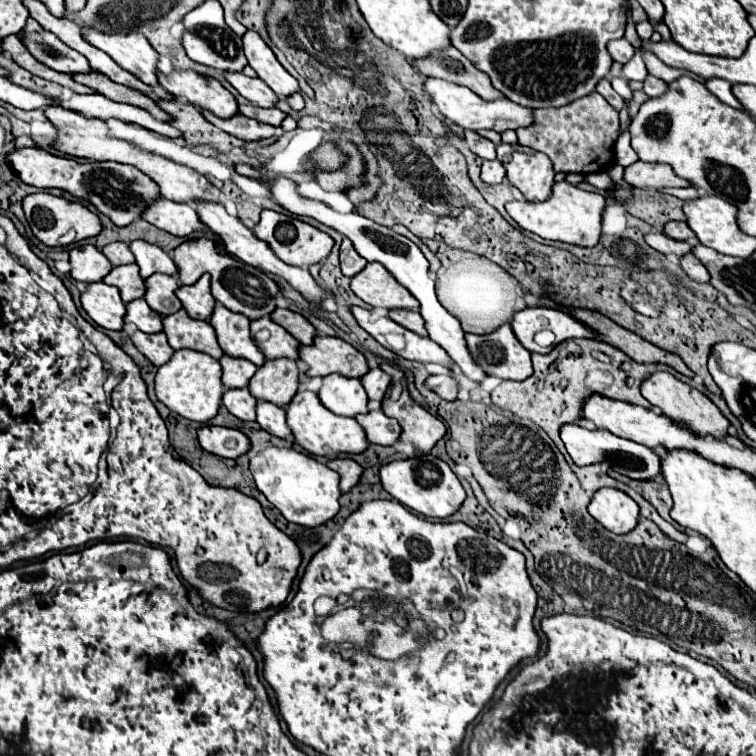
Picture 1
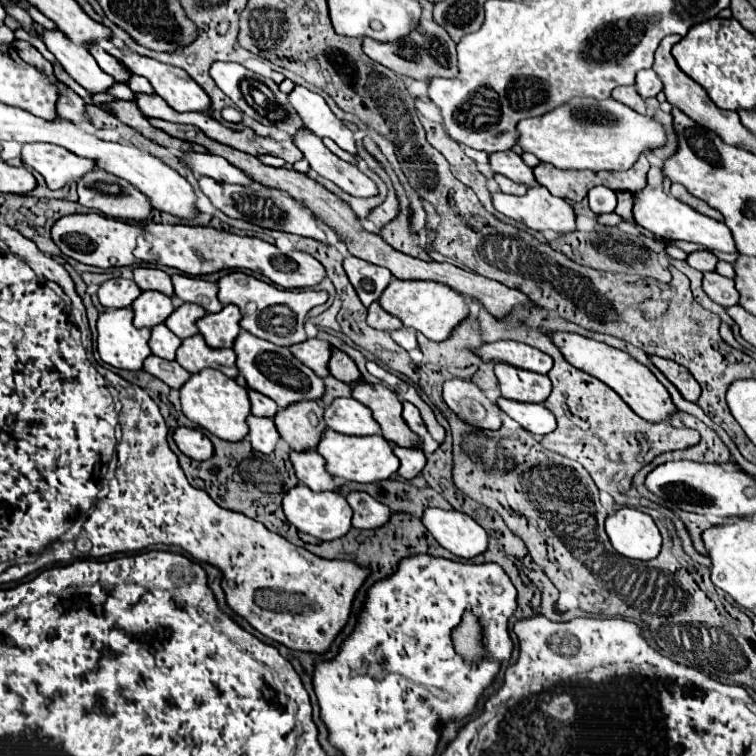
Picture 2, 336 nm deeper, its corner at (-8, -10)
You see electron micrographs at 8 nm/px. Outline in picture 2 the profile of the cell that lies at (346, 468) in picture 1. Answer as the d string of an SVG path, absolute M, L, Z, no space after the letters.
M349 493L347 503L353 509L353 527L357 529L379 529L391 517L391 509L367 493Z

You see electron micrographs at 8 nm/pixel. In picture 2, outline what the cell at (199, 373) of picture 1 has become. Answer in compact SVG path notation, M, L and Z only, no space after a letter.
M203 369L201 373L191 375L191 379L179 389L181 391L181 407L183 413L197 423L199 427L207 429L215 437L223 441L241 441L247 437L247 417L251 415L251 403L247 397L247 389L237 385L235 379L229 379L227 375L221 375L215 369Z

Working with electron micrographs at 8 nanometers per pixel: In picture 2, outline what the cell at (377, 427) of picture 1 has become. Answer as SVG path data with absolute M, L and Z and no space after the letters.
M393 447L393 453L399 457L399 461L401 461L401 467L399 467L399 475L403 477L403 479L413 479L413 477L417 477L421 471L423 471L423 467L425 467L425 463L427 463L427 459L425 459L425 455L423 455L423 451L421 449L403 449L403 447Z

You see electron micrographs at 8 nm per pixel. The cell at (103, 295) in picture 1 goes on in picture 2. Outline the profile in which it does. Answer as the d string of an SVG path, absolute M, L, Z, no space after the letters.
M109 309L97 321L99 357L117 369L141 371L143 361L151 355L149 329L133 327L131 309Z

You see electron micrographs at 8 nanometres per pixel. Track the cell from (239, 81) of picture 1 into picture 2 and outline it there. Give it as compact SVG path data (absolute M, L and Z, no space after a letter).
M309 129L299 131L299 137L295 135L293 141L303 151L305 159L309 161L315 173L333 181L345 193L353 197L373 197L379 193L377 185L367 175L363 175L355 165L341 161L337 155L333 155L321 143L321 139L315 133L311 133Z

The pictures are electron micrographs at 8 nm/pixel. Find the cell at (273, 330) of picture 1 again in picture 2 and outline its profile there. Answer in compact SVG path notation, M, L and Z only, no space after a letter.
M307 339L299 345L289 347L289 351L303 361L307 367L311 367L319 377L327 377L329 375L329 359L331 359L331 345L327 341L321 339Z

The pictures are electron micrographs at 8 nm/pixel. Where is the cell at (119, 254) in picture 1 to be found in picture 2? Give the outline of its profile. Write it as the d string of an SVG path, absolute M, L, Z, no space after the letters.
M135 267L133 279L141 287L141 291L159 291L167 297L175 297L171 277L157 267Z

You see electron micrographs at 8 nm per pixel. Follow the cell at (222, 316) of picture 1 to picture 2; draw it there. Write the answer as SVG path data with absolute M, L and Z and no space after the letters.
M241 331L233 351L237 353L237 367L241 375L247 381L247 387L253 391L259 391L261 395L273 399L279 409L289 407L291 403L299 401L319 401L325 395L325 383L321 377L317 377L307 365L303 365L299 359L291 355L289 349L277 347L271 341L257 339L247 331Z

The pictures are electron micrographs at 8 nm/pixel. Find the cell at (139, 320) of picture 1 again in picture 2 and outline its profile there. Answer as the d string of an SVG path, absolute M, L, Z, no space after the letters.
M163 323L155 325L151 329L151 341L149 347L153 351L153 355L165 359L165 361L173 361L175 359L175 351L179 349L181 339L177 335L173 335Z

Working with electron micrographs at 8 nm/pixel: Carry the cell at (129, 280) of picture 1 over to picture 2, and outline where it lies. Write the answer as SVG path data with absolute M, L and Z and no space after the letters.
M145 291L139 295L139 299L135 299L135 303L131 305L131 309L135 311L135 319L133 325L135 327L155 327L159 323L163 323L173 311L173 301L169 297L165 297L159 291Z

